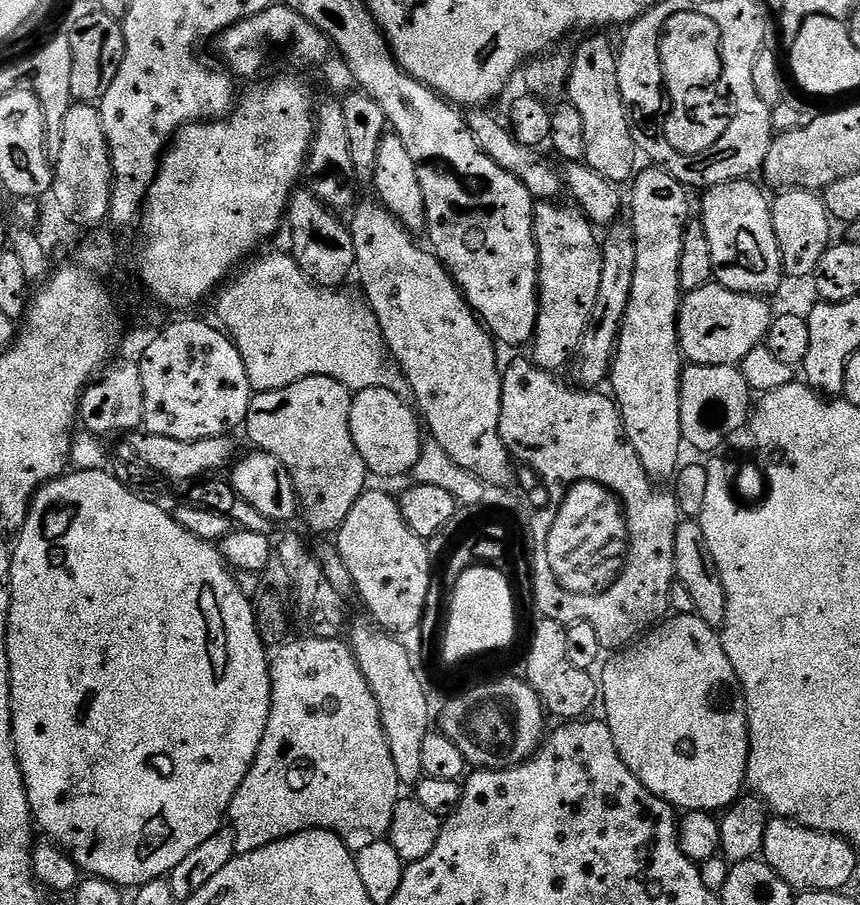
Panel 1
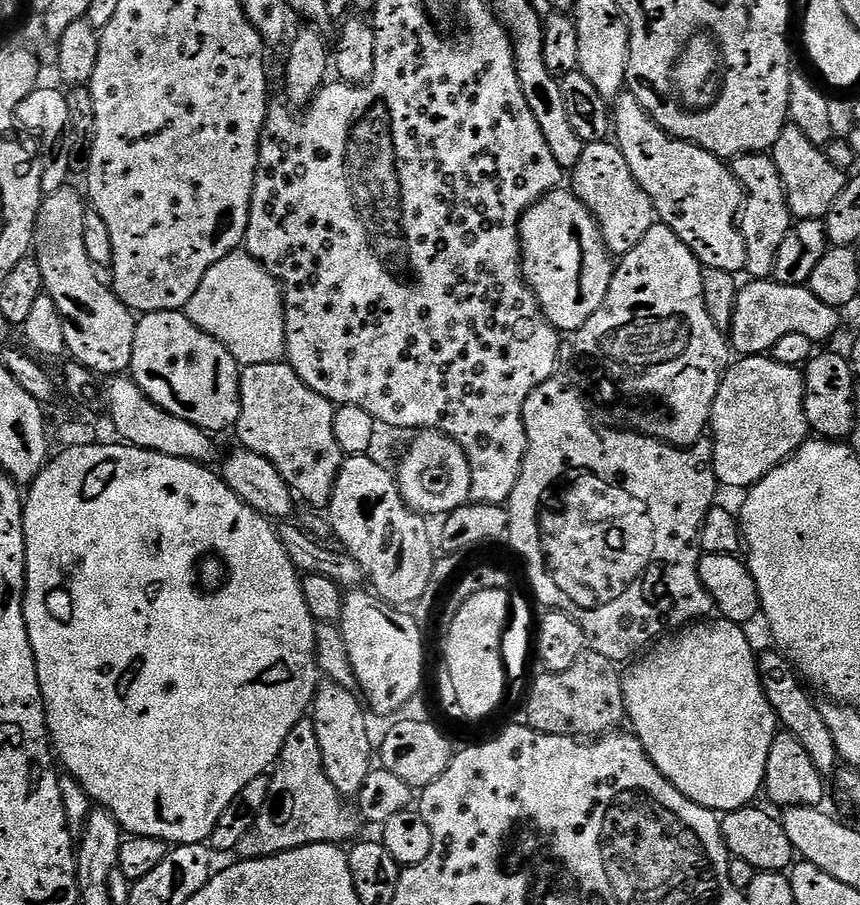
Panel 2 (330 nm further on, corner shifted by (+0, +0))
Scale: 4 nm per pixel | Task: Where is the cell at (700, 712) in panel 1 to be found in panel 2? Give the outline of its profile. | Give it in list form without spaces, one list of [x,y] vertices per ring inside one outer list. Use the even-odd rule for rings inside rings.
[[[708,618],[703,622],[693,622],[673,631],[671,634],[665,635],[659,642],[653,643],[643,655],[633,659],[623,669],[620,678],[627,723],[629,725],[632,723],[631,731],[642,742],[650,762],[654,762],[654,766],[658,766],[660,773],[682,794],[686,794],[686,798],[698,802],[698,806],[709,808],[711,812],[717,814],[749,807],[755,801],[752,799],[756,795],[758,797],[761,795],[764,779],[766,778],[766,758],[770,758],[770,746],[778,734],[778,721],[770,702],[766,698],[758,674],[758,666],[756,665],[758,652],[757,649],[752,649],[752,644],[748,641],[748,636],[744,632],[747,631],[741,625],[723,618]]]

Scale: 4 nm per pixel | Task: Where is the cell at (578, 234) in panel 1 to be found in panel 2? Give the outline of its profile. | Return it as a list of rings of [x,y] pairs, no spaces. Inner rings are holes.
[[[599,140],[593,144],[585,144],[578,166],[571,169],[570,180],[571,176],[571,191],[576,193],[576,197],[583,204],[591,208],[593,216],[600,221],[613,257],[625,256],[631,248],[638,246],[638,242],[646,238],[646,230],[650,230],[657,223],[656,207],[650,194],[646,194],[646,190],[638,186],[634,174],[630,172],[629,163],[615,142]]]

